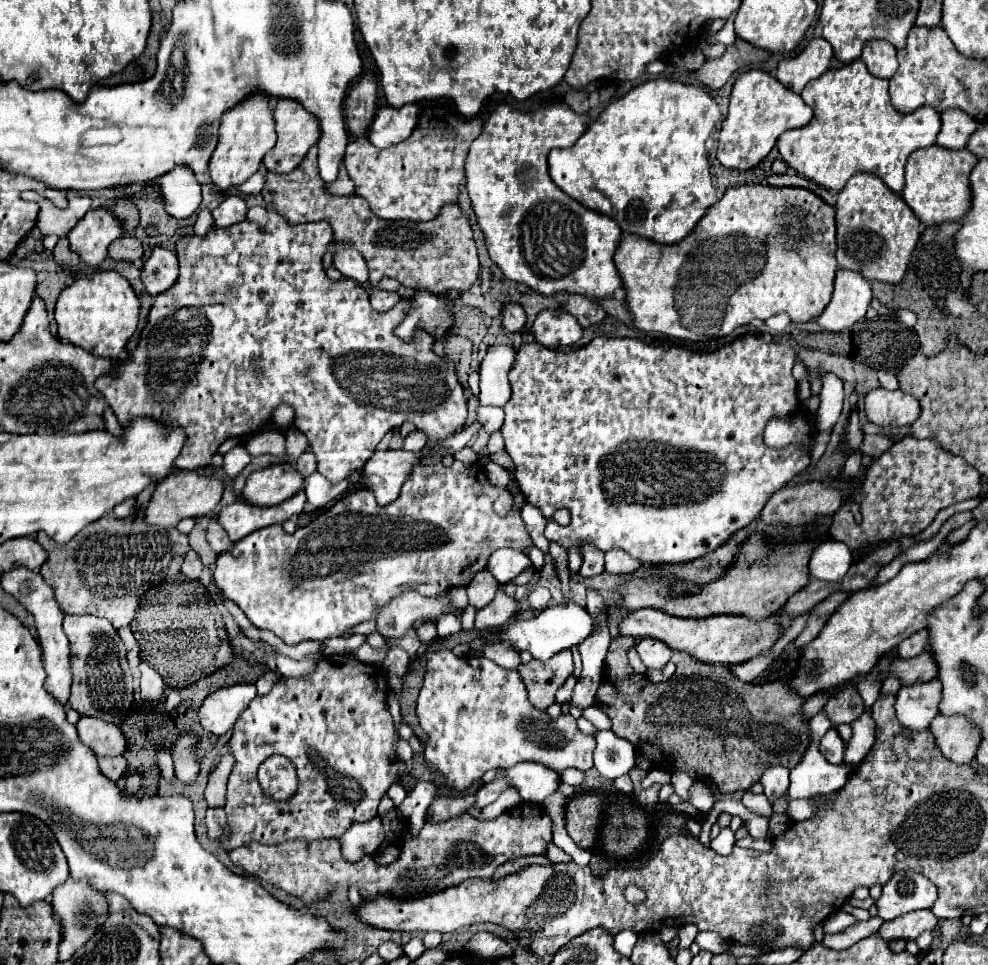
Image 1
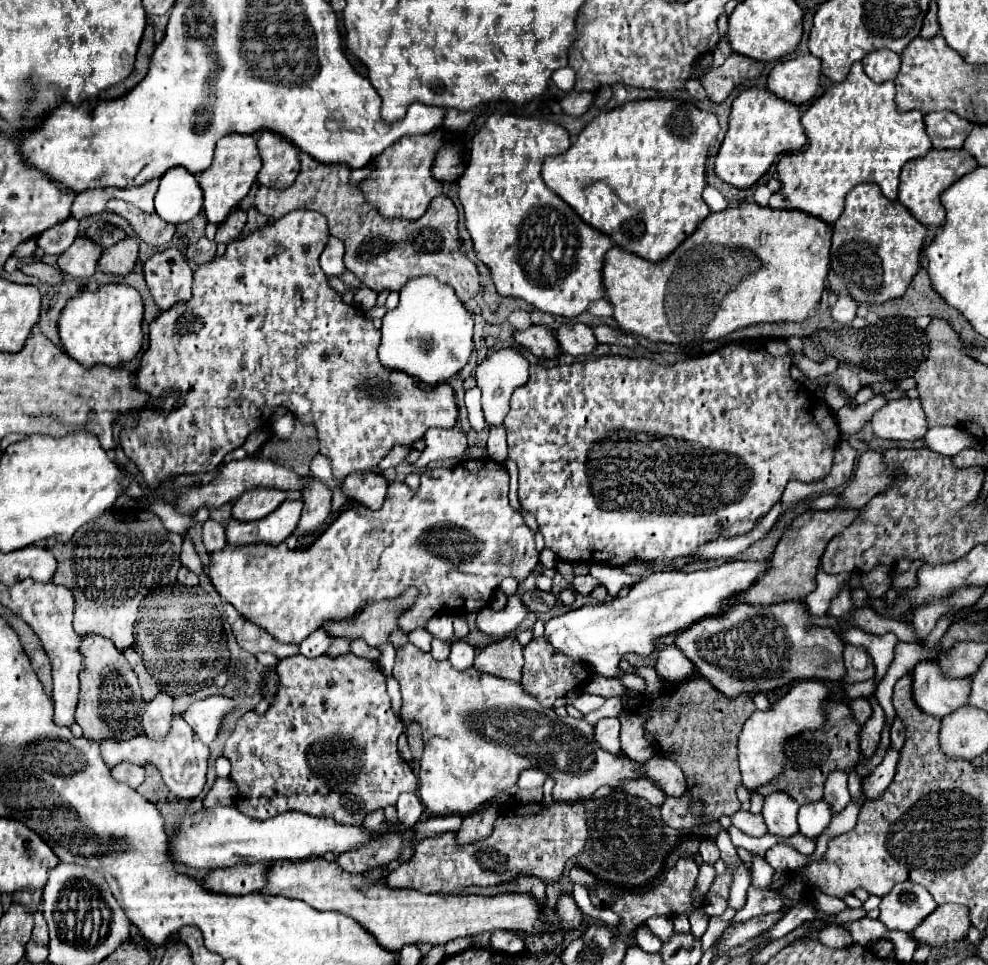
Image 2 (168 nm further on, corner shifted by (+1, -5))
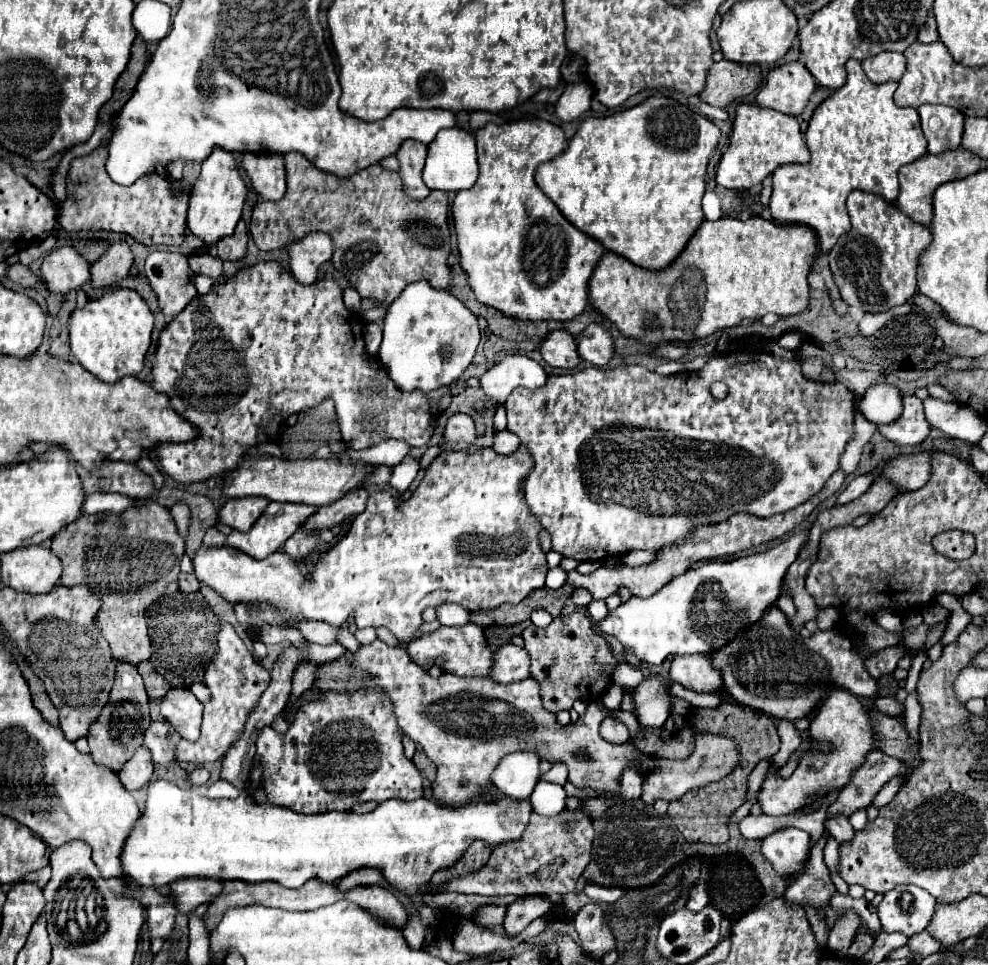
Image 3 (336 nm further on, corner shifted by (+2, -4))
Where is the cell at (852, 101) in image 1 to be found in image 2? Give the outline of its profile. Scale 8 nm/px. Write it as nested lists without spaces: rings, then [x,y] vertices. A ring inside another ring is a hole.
[[[855,62],[843,82],[831,84],[823,96],[815,98],[809,108],[801,114],[801,124],[807,132],[807,146],[799,152],[785,152],[779,156],[777,174],[781,180],[783,198],[789,200],[771,200],[771,208],[795,208],[807,214],[813,214],[827,224],[833,224],[845,202],[845,194],[855,188],[859,182],[877,182],[883,196],[889,200],[897,200],[899,188],[899,172],[905,162],[913,158],[921,158],[931,150],[931,138],[927,136],[927,128],[923,124],[923,112],[897,112],[895,108],[895,86],[893,82],[875,84],[863,70],[861,62]]]

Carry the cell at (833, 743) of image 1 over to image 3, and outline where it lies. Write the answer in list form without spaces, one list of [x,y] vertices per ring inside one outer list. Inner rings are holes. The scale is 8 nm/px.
[[[844,815],[830,819],[826,827],[828,827],[830,835],[832,835],[838,843],[846,843],[846,841],[850,841],[850,839],[854,837],[854,829],[852,829],[848,817],[844,817]]]

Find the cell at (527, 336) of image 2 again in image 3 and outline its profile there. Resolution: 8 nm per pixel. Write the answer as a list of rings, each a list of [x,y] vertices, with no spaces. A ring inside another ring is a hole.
[[[568,331],[550,333],[544,339],[540,351],[548,365],[560,367],[560,369],[574,369],[582,361],[576,349],[576,339]]]

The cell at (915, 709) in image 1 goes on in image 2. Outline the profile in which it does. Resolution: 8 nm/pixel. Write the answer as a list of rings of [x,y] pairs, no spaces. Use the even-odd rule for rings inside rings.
[[[923,660],[913,668],[913,700],[917,708],[935,718],[965,706],[971,690],[971,678],[945,678],[933,660]]]

